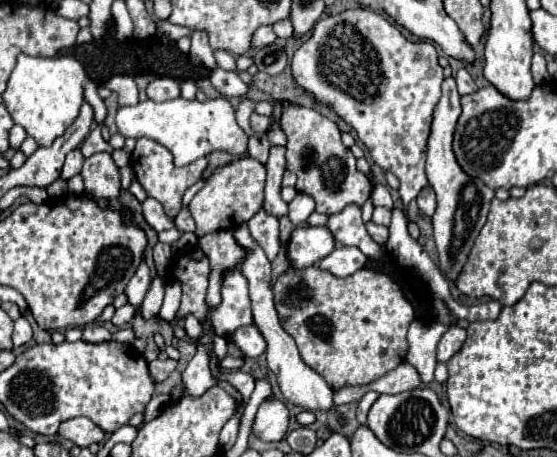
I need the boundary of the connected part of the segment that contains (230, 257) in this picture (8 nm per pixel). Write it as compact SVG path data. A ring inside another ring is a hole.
M216 230L198 240L200 248L208 256L212 264L212 274L210 274L210 286L208 286L208 296L206 302L210 306L220 304L220 280L222 272L236 268L242 258L244 258L244 248L240 248L232 236L232 230Z

